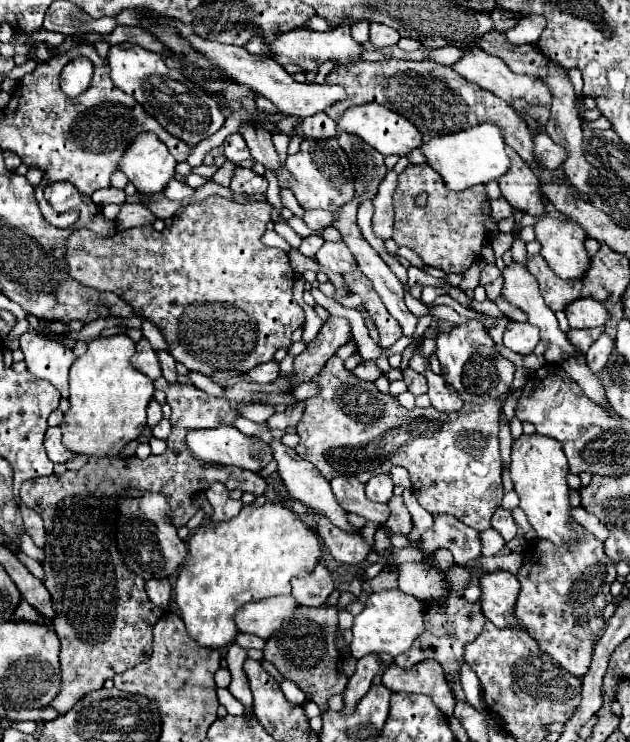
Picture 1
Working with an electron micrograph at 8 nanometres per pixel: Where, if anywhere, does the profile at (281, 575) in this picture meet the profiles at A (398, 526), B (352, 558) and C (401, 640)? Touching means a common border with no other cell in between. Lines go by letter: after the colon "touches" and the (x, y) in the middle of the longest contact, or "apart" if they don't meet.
A: apart
B: touches (319, 537)
C: apart

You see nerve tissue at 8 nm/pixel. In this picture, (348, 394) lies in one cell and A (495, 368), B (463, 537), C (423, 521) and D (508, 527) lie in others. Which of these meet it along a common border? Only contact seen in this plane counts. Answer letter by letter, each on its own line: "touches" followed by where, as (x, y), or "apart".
A: touches (482, 402)
B: touches (458, 519)
C: touches (419, 503)
D: touches (493, 515)

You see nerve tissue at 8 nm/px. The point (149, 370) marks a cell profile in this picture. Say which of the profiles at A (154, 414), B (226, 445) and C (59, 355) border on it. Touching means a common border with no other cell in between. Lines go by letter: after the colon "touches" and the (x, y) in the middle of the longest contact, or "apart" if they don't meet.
A: apart
B: apart
C: apart

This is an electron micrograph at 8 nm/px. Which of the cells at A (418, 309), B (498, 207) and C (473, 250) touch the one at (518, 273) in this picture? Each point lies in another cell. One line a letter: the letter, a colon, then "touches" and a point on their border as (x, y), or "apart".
A: apart
B: apart
C: apart

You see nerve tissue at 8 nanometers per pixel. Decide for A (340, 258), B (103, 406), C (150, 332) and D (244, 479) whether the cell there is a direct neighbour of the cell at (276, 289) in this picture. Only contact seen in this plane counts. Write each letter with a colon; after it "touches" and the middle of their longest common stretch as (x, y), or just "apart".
A: apart
B: apart
C: touches (154, 325)
D: touches (233, 380)

